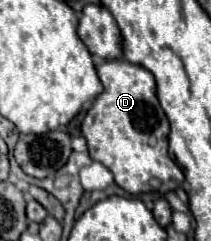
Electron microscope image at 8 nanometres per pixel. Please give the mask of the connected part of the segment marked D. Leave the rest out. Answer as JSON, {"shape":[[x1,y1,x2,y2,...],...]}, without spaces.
{"shape":[[121,59,99,63,97,75,105,89,81,123,81,135,87,139,91,159,101,161,113,173,115,183,131,195,177,189,185,177,167,153,169,123,155,95,153,75,141,65]]}

